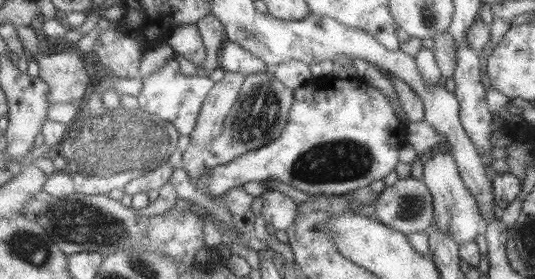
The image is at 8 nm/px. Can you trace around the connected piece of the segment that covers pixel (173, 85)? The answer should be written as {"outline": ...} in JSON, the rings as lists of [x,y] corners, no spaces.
{"outline":[[[172,57],[164,67],[144,77],[144,87],[138,96],[140,109],[158,114],[162,119],[173,123],[181,135],[190,136],[195,130],[201,107],[215,86],[210,77],[202,75],[182,75],[180,63]]]}

